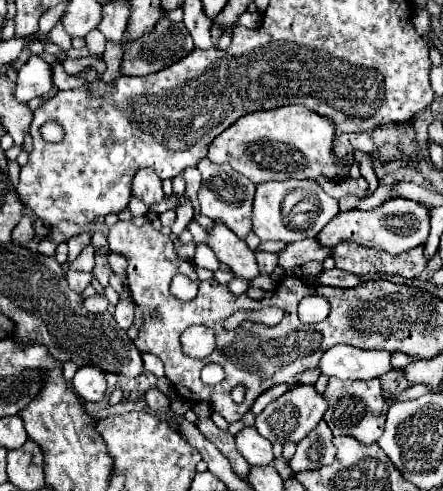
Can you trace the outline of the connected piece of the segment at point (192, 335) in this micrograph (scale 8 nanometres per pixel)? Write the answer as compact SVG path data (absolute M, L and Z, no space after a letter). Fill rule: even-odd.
M193 325L183 331L181 347L185 355L203 359L211 355L215 349L215 331L207 325Z

